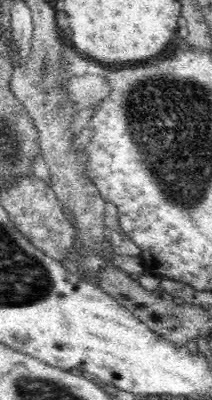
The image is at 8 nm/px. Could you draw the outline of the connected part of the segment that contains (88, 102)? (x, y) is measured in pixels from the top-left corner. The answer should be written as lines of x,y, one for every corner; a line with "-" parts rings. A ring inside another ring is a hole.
91,74
70,77
64,88
66,88
68,96
72,98
74,106
80,110
98,105
112,91
108,78
104,79
104,76

